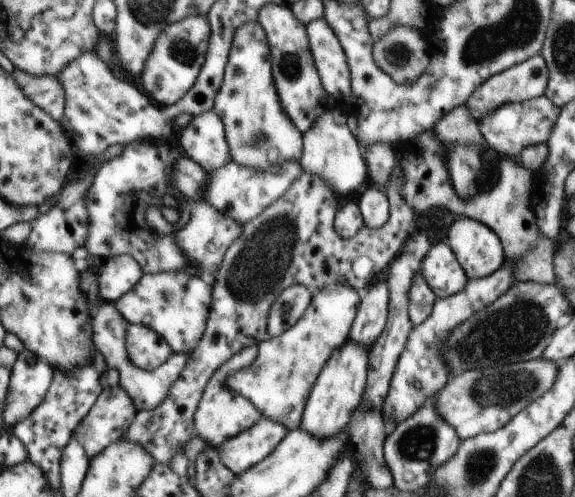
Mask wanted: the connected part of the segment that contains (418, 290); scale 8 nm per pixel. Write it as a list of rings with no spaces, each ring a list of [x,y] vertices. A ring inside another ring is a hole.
[[[420,272],[416,273],[410,288],[408,303],[410,321],[414,326],[424,323],[432,315],[432,308],[436,303],[436,298],[437,296],[426,283],[424,276]]]

